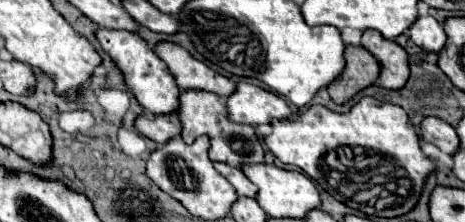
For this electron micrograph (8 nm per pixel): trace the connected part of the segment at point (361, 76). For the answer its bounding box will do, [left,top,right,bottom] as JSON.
[329,46,379,104]

